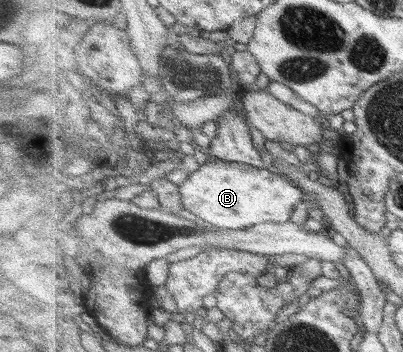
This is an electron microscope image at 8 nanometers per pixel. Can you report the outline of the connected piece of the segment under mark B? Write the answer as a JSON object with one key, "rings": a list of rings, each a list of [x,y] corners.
{"rings":[[[216,158],[201,165],[195,172],[189,173],[188,179],[179,185],[181,201],[186,214],[201,220],[207,225],[224,230],[244,230],[266,222],[285,223],[300,203],[308,201],[308,195],[298,184],[289,180],[282,173],[274,174],[266,168],[232,163]]]}

